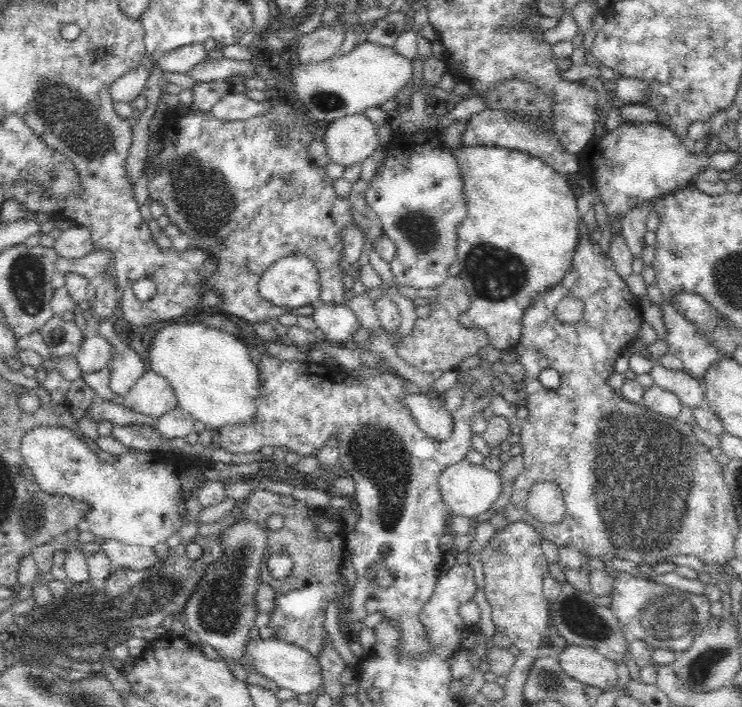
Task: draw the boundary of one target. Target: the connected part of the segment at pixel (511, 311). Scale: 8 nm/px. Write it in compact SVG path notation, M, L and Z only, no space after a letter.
M462 144L461 147L453 148L452 152L455 154L455 159L459 166L467 210L465 220L456 227L458 246L455 263L460 267L458 277L463 281L471 299L468 311L460 316L459 322L468 329L484 330L488 334L492 348L501 352L514 350L514 353L516 353L516 344L519 342L522 334L522 318L524 318L524 314L528 310L528 305L532 305L536 294L543 293L548 287L556 286L558 282L562 282L564 274L572 266L572 258L574 258L576 246L578 246L581 222L580 216L578 216L578 209L576 209L577 198L572 192L569 180L564 175L554 170L543 159L533 157L524 151L512 150L508 147L468 146Z

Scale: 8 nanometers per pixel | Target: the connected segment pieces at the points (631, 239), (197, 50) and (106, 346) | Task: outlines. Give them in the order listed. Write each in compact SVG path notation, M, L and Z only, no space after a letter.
M644 201L627 212L621 220L621 232L635 258L640 258L645 248L646 220L652 210L651 201Z
M188 44L180 46L173 52L166 54L159 62L163 72L186 74L188 70L207 60L207 50L202 44Z
M101 335L85 338L75 355L83 375L92 374L108 367L112 360L112 344Z

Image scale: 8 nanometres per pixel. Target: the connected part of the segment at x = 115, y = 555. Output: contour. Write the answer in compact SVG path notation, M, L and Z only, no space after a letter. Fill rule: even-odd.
M106 539L100 550L108 555L114 570L146 570L158 560L152 547L123 544L115 539Z

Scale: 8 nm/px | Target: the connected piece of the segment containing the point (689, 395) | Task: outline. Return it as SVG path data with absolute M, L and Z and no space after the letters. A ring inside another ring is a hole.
M658 360L653 363L649 375L655 386L676 394L684 406L691 409L705 406L704 388L699 378L694 378L684 371L666 369Z

